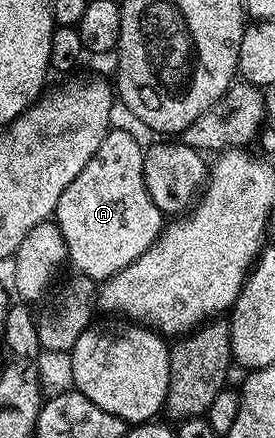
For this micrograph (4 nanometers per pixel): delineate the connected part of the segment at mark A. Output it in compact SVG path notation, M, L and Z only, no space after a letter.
M108 129L101 148L57 200L53 222L64 237L70 265L78 273L102 284L117 272L129 268L159 239L165 215L158 210L145 188L144 147L127 130Z

